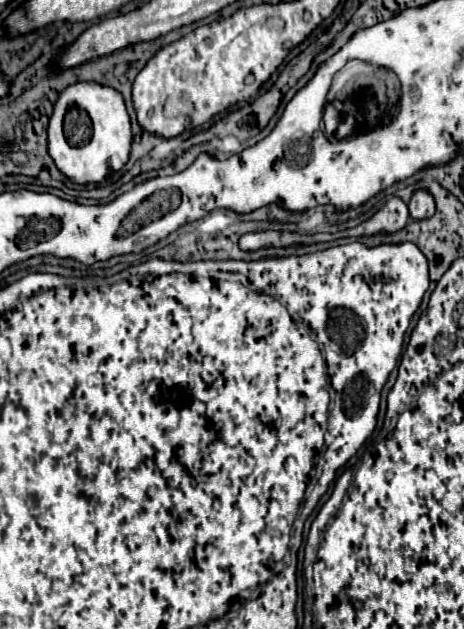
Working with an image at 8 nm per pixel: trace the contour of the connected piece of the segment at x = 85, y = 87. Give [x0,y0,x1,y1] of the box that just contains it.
[48,83,130,185]

